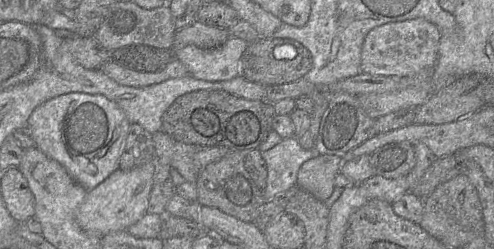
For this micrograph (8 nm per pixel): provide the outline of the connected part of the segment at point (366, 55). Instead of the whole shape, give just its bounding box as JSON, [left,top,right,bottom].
[361,18,440,77]

